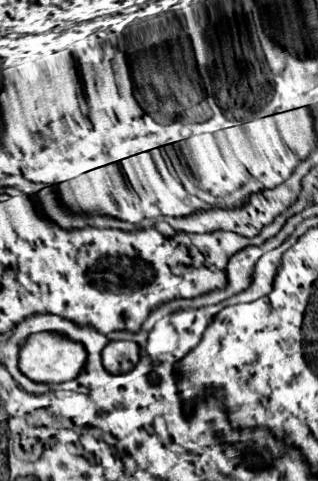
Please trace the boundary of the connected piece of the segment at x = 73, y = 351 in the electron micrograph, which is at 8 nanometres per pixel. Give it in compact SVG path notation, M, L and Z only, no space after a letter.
M42 331L42 333L34 333L32 337L28 337L26 343L20 347L18 367L32 381L38 381L38 383L64 383L64 381L76 379L80 375L80 371L86 365L86 357L88 357L88 351L82 343L72 341L64 333Z

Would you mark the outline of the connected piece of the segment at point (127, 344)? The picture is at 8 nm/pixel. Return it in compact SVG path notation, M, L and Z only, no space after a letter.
M110 341L102 349L102 363L110 373L120 373L120 363L128 359L132 365L140 361L140 347L134 341Z

